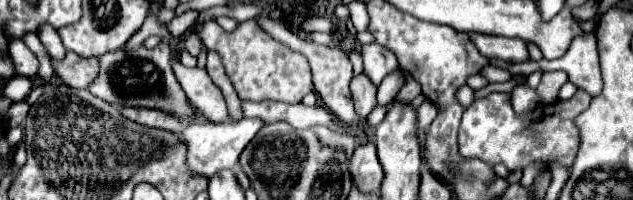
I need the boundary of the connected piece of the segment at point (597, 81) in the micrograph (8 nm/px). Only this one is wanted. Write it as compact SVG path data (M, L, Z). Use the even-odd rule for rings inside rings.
M584 34L572 40L568 52L560 60L540 60L536 62L538 70L564 70L570 82L588 92L592 98L602 92L602 76L600 76L600 60L598 60L598 44L596 36Z

